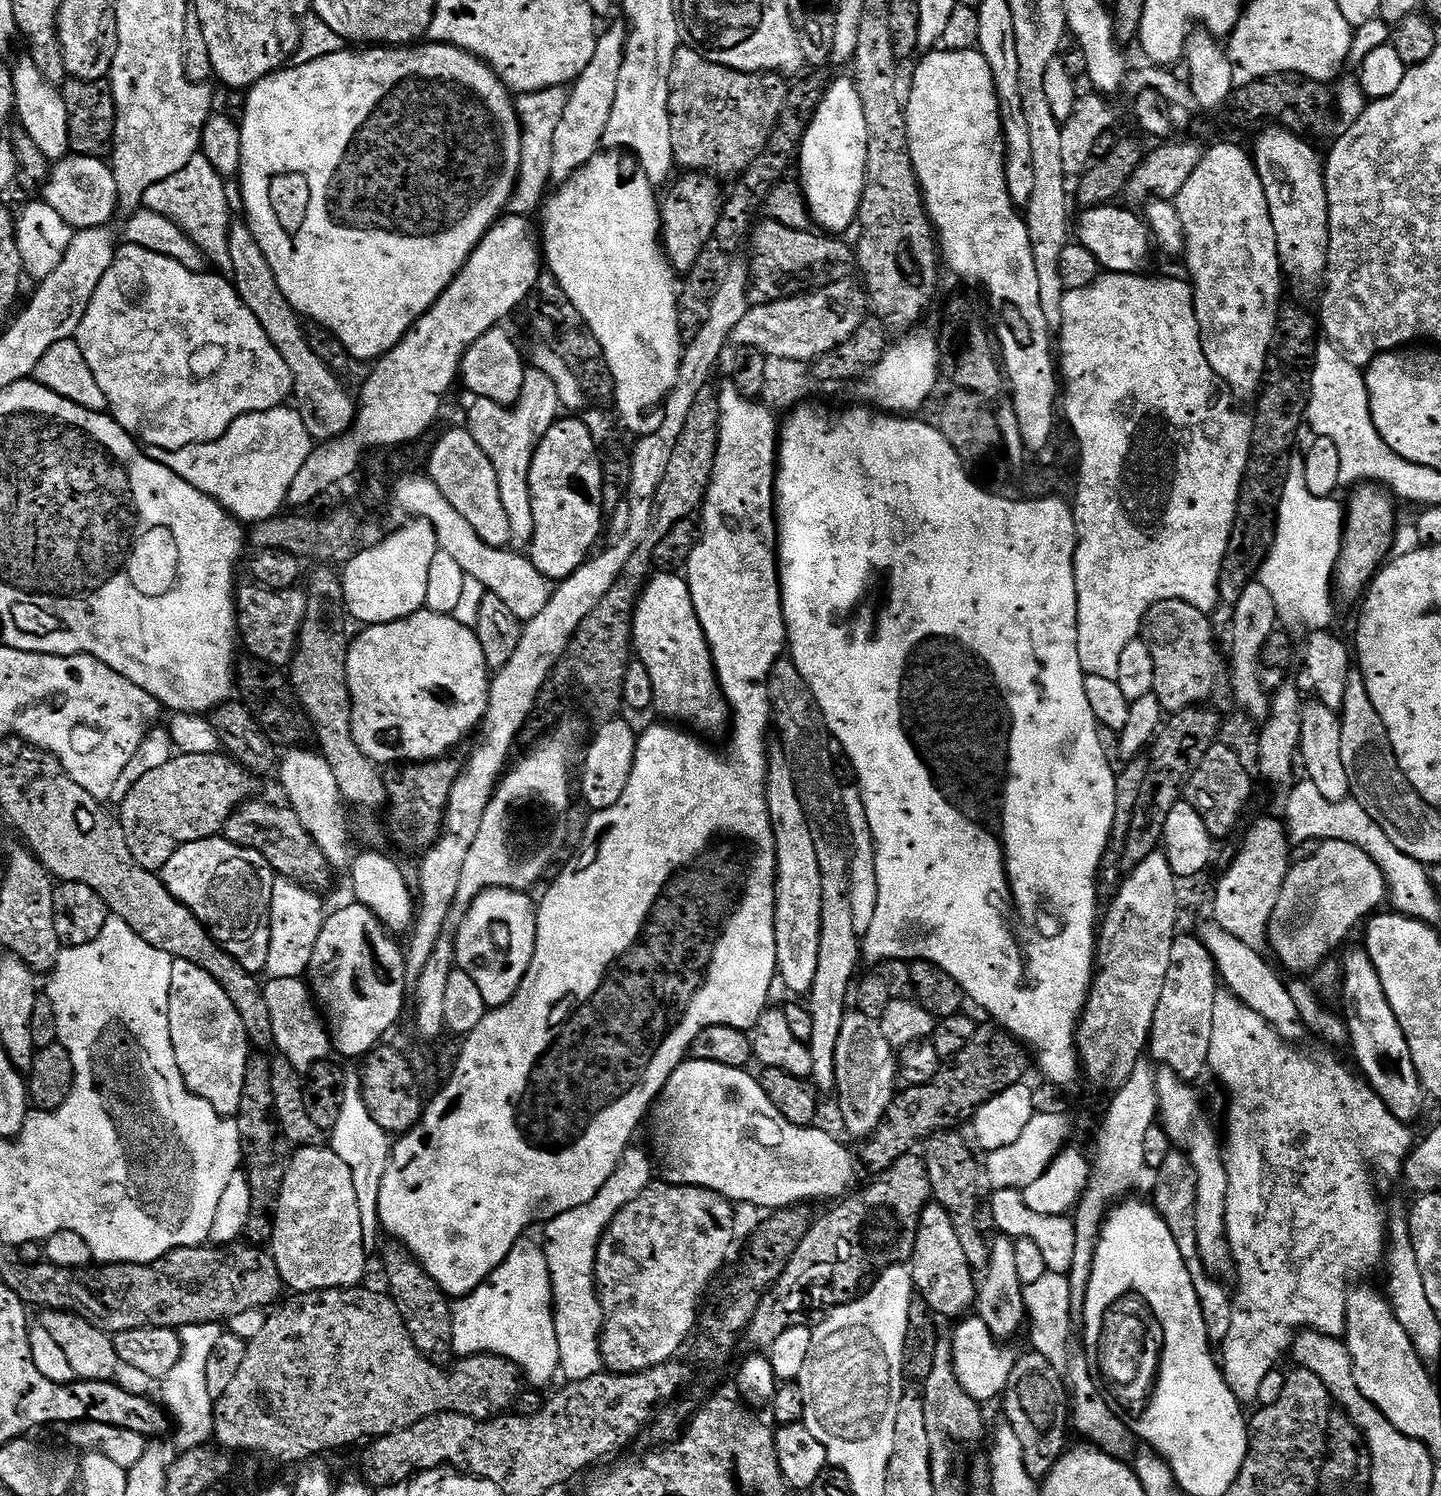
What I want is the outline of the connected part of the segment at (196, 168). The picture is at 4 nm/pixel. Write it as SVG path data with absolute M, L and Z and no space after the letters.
M199 152L194 158L190 158L190 162L178 170L177 173L150 186L150 188L146 190L146 194L143 195L142 206L145 207L147 211L162 214L163 217L170 218L171 221L174 221L175 224L203 250L205 259L211 265L213 263L218 267L215 269L217 269L219 273L230 274L233 270L233 262L228 252L229 230L234 222L234 217L232 217L228 190L225 184L227 184L225 177L220 176L218 172L214 170L214 166L210 164L209 159L206 158L202 152Z

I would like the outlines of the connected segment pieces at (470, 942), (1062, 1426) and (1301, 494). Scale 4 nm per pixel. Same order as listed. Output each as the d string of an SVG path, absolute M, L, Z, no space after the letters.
M491 888L480 895L468 907L464 919L459 921L457 932L454 932L456 941L456 963L474 980L482 992L489 1009L501 1008L518 990L524 975L528 973L530 962L534 958L536 949L536 909L537 905L531 900L528 892L515 892L505 888Z
M1029 1351L1028 1356L1020 1356L1004 1388L1003 1419L1014 1426L1018 1434L1020 1449L1024 1455L1024 1465L1033 1478L1047 1476L1053 1464L1064 1455L1064 1439L1070 1433L1070 1393L1062 1379L1061 1373L1042 1354Z
M1293 459L1288 477L1284 483L1282 503L1278 513L1278 523L1274 529L1272 547L1268 549L1263 564L1260 565L1258 582L1274 594L1274 606L1281 621L1289 620L1292 624L1301 624L1309 633L1331 629L1332 619L1336 616L1334 600L1334 577L1336 563L1340 557L1340 546L1344 538L1345 509L1339 499L1330 496L1315 496L1306 487L1303 459Z

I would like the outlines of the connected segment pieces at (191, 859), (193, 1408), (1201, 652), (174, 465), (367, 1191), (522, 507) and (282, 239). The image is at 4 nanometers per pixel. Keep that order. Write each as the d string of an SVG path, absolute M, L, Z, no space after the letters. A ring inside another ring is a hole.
M213 838L182 846L166 862L162 879L166 890L186 906L247 972L260 974L270 958L270 906L277 873L258 850Z
M191 1324L179 1329L180 1361L162 1380L164 1384L162 1404L174 1417L174 1432L176 1428L174 1444L181 1453L205 1447L213 1439L216 1431L214 1398L208 1389L208 1363L210 1350L214 1350L221 1331L220 1324ZM174 1415L176 1415L176 1420Z
M1163 600L1158 602L1148 611L1146 623L1142 629L1143 635L1150 646L1150 654L1154 658L1154 686L1152 691L1158 702L1164 707L1165 713L1175 714L1207 705L1207 700L1212 700L1220 691L1225 691L1230 680L1230 668L1220 657L1220 648L1216 645L1216 636L1212 633L1212 624L1209 613L1198 610L1181 600Z
M281 406L238 418L214 442L191 444L178 450L147 446L149 458L169 468L178 478L190 482L202 494L217 500L228 513L245 525L269 520L285 507L288 491L298 470L310 458L314 441L299 411Z
M349 1079L348 1089L342 1098L342 1114L338 1114L338 1122L330 1129L330 1147L334 1154L338 1154L338 1158L342 1158L342 1162L346 1162L346 1166L350 1166L350 1174L354 1174L354 1194L358 1194L358 1210L360 1211L361 1220L368 1222L374 1216L374 1201L378 1198L378 1194L382 1190L382 1178L388 1169L388 1157L392 1154L393 1141L390 1139L389 1133L382 1130L382 1126L378 1126L378 1122L374 1122L374 1118L370 1118L370 1110L366 1110L366 1102L360 1093L359 1079Z
M528 370L524 374L522 394L515 404L505 406L479 398L471 402L466 431L472 435L474 442L478 442L478 446L482 446L486 458L490 458L494 466L494 474L498 474L498 494L502 494L502 507L506 509L506 518L510 522L511 547L516 550L527 549L534 538L534 510L528 481L530 466L536 447L561 415L558 391L546 374Z
M420 42L415 46L368 46L363 50L352 51L356 52L345 50L326 54L326 58L318 58L314 62L285 66L279 72L270 73L269 76L262 78L257 84L253 84L251 88L247 89L248 101L244 104L244 120L239 121L242 134L242 158L240 159L238 181L240 180L240 196L244 199L244 212L248 215L246 217L247 226L254 234L258 246L262 246L262 254L266 254L266 262L270 262L270 270L274 270L274 278L278 278L278 287L282 289L282 294L286 294L286 302L290 302L292 309L305 321L312 320L308 322L335 334L338 342L342 342L342 346L348 351L349 357L353 361L375 362L387 354L404 337L408 329L415 326L416 320L422 318L422 314L426 314L430 310L430 306L434 306L434 302L438 302L438 298L447 290L450 282L454 282L454 278L460 273L462 266L466 266L470 254L482 242L484 235L491 230L497 220L501 219L519 178L523 130L520 126L519 115L516 113L516 101L513 93L509 92L503 82L498 79L489 64L484 64L477 56L466 50L455 48L449 44Z

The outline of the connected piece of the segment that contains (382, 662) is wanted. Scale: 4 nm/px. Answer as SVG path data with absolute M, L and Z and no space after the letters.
M421 610L410 614L401 620L386 622L385 624L369 624L363 629L357 640L353 639L348 645L348 685L352 699L352 729L358 746L367 756L375 760L377 765L395 766L401 762L427 762L447 757L448 752L467 732L475 733L478 725L483 721L488 709L488 685L490 683L490 669L486 658L482 654L480 639L473 629L462 626L461 622L450 616L443 616L437 612Z

